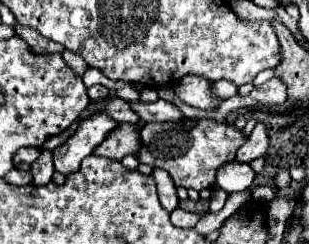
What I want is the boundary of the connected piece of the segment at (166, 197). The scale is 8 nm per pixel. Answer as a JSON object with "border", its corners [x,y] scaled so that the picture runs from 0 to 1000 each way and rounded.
{"border":[[[515,689],[515,697],[495,697],[495,738],[508,746],[508,779],[515,779],[515,820],[521,820],[521,836],[528,836],[528,852],[540,852],[547,869],[573,844],[566,836],[566,803],[573,803],[573,762],[566,762],[566,746],[553,738],[553,721],[528,697],[528,689]]]}

